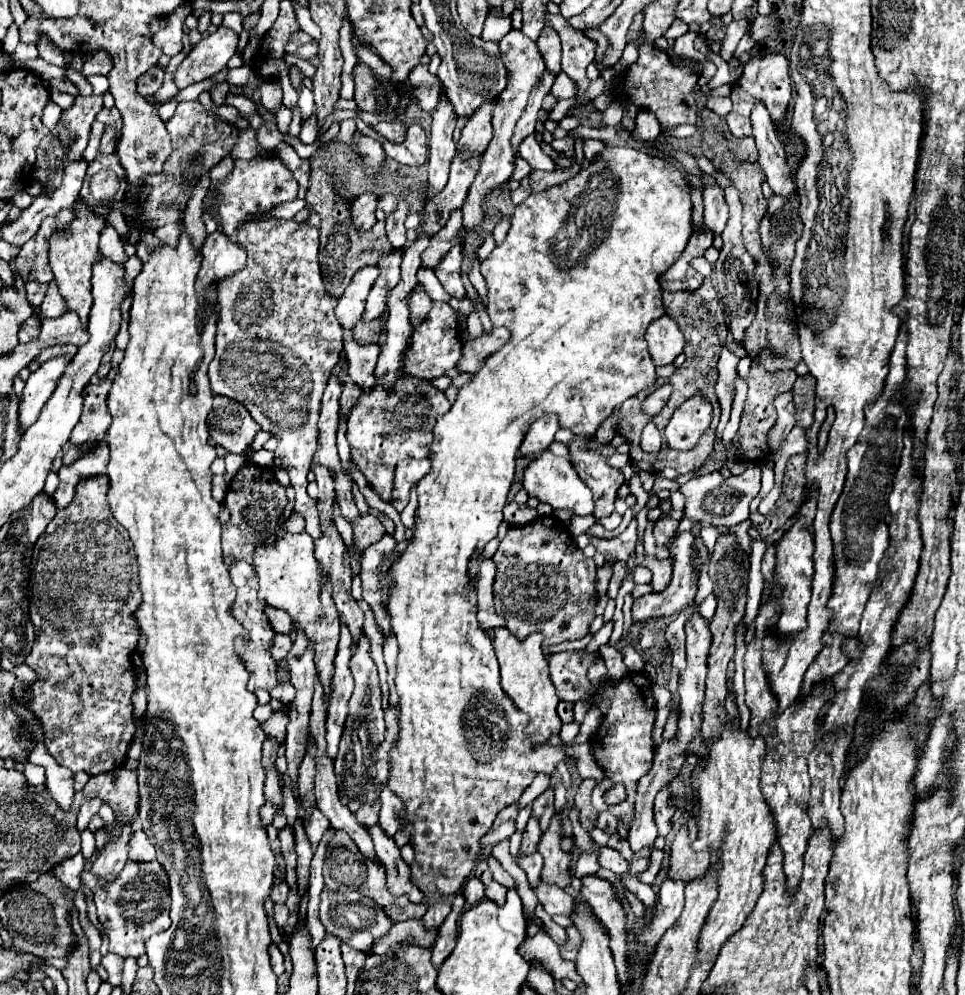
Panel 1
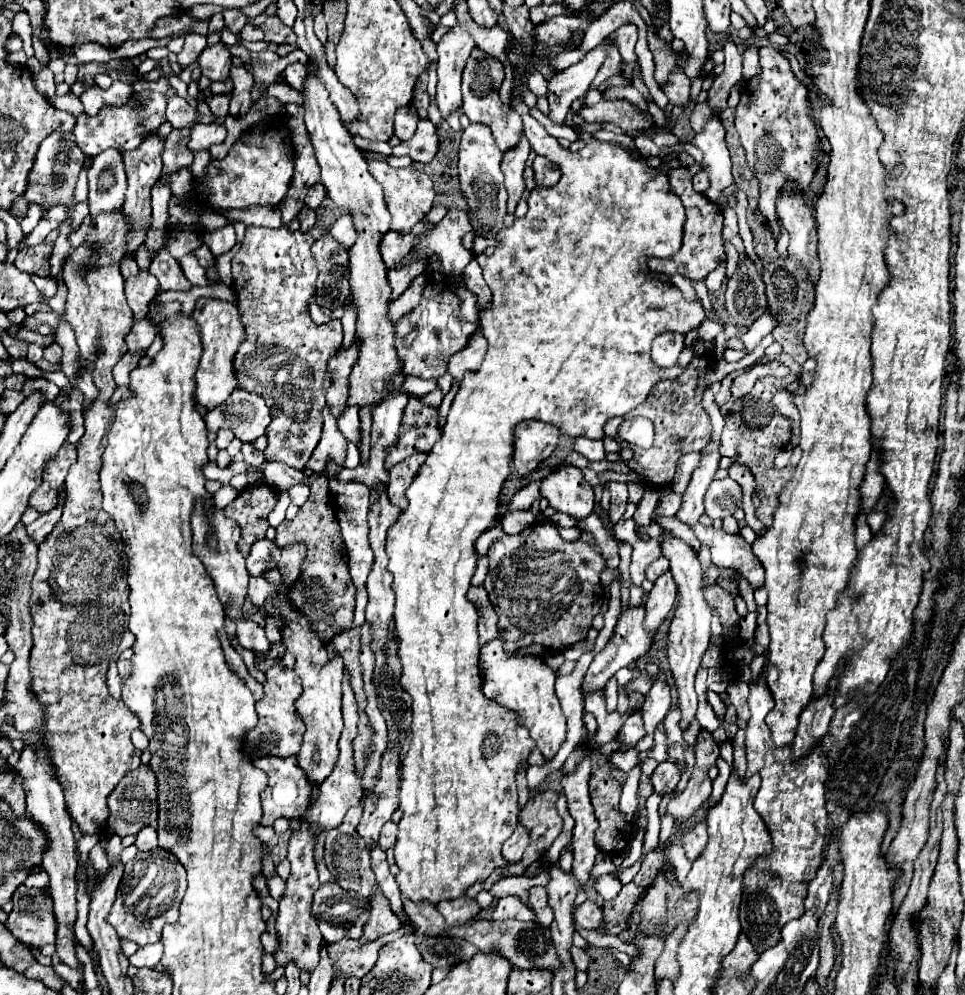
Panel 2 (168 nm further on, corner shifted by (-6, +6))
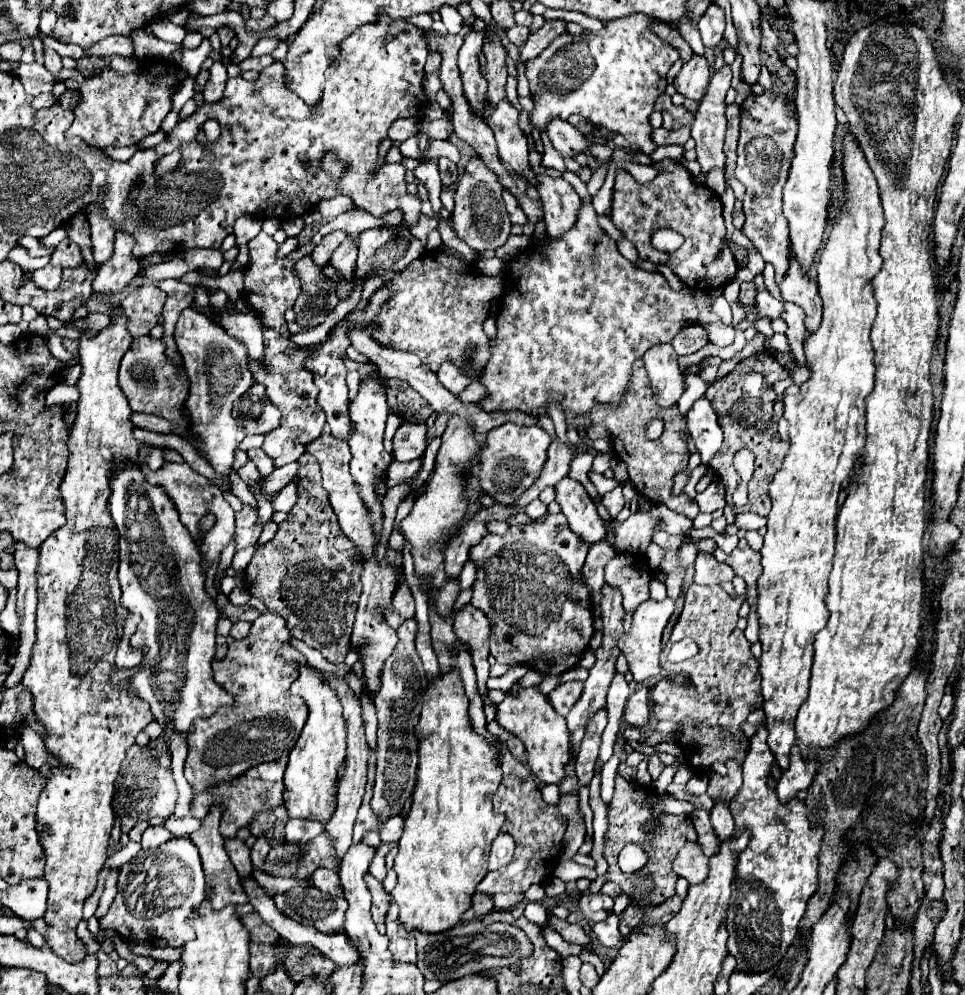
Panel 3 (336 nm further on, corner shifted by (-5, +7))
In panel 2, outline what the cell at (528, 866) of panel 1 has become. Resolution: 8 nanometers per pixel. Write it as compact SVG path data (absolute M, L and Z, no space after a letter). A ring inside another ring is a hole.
M572 945L572 949L570 949L570 953L572 953L572 961L574 961L574 965L576 965L576 969L580 969L580 971L586 971L586 967L588 967L588 955L586 955L586 951L584 949L580 949L580 947L576 947L576 945Z

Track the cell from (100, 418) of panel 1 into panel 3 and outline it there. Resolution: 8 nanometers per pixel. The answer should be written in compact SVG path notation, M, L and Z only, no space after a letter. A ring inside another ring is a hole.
M151 336L133 338L129 350L121 360L119 386L135 412L165 416L169 422L175 424L175 434L185 438L185 434L189 432L189 424L183 416L183 404L189 394L189 378L181 364L173 364L167 360L163 340L155 340Z

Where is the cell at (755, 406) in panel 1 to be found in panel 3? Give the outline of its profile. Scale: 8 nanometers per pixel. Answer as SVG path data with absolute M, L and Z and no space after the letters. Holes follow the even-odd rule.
M759 352L759 354L739 362L733 368L733 372L729 372L725 378L713 382L709 386L709 390L705 392L705 396L711 400L711 404L717 412L719 426L725 434L723 446L719 448L715 458L709 462L709 466L713 468L715 476L721 480L721 484L725 484L727 502L731 502L731 492L735 490L731 480L737 480L737 472L731 466L733 452L737 452L741 448L749 448L755 454L755 472L753 472L753 478L749 480L749 502L743 508L739 508L739 512L749 510L749 512L767 516L767 512L771 510L771 498L767 492L767 484L771 482L771 476L775 476L775 472L779 470L779 464L783 464L783 456L787 456L789 442L783 442L779 438L773 424L769 428L765 428L763 424L773 418L773 404L777 400L773 384L779 380L785 380L787 376L789 376L789 372L771 354Z

